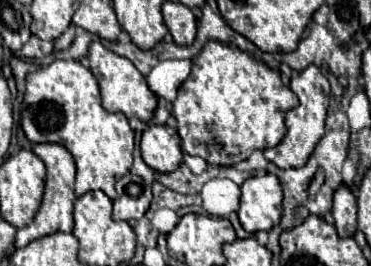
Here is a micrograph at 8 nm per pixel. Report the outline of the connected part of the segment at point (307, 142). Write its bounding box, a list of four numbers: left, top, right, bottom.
[264,65,330,169]

